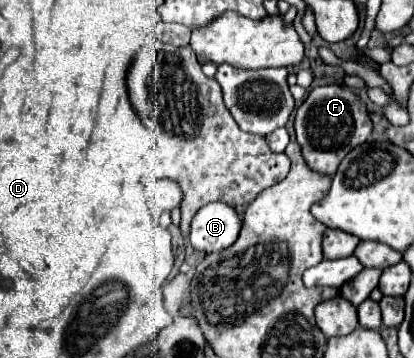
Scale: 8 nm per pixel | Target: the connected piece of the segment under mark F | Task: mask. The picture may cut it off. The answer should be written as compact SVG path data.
M321 86L313 88L307 100L297 108L295 116L295 132L297 144L301 146L301 154L307 166L319 174L333 176L339 162L351 152L355 146L363 144L373 130L373 122L367 114L363 100L353 94L347 86Z

